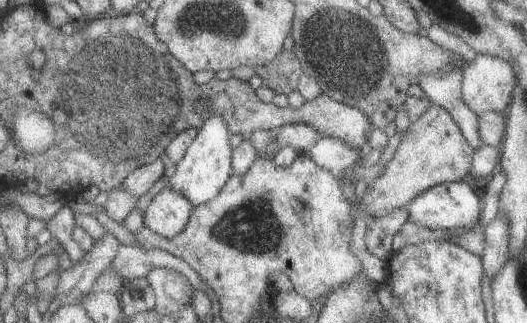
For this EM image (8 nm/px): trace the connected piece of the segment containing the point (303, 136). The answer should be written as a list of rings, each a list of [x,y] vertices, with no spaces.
[[[306,123],[285,124],[282,126],[280,134],[276,138],[272,137],[272,142],[266,151],[258,151],[258,157],[273,156],[285,146],[291,146],[305,155],[323,137],[322,133]]]

